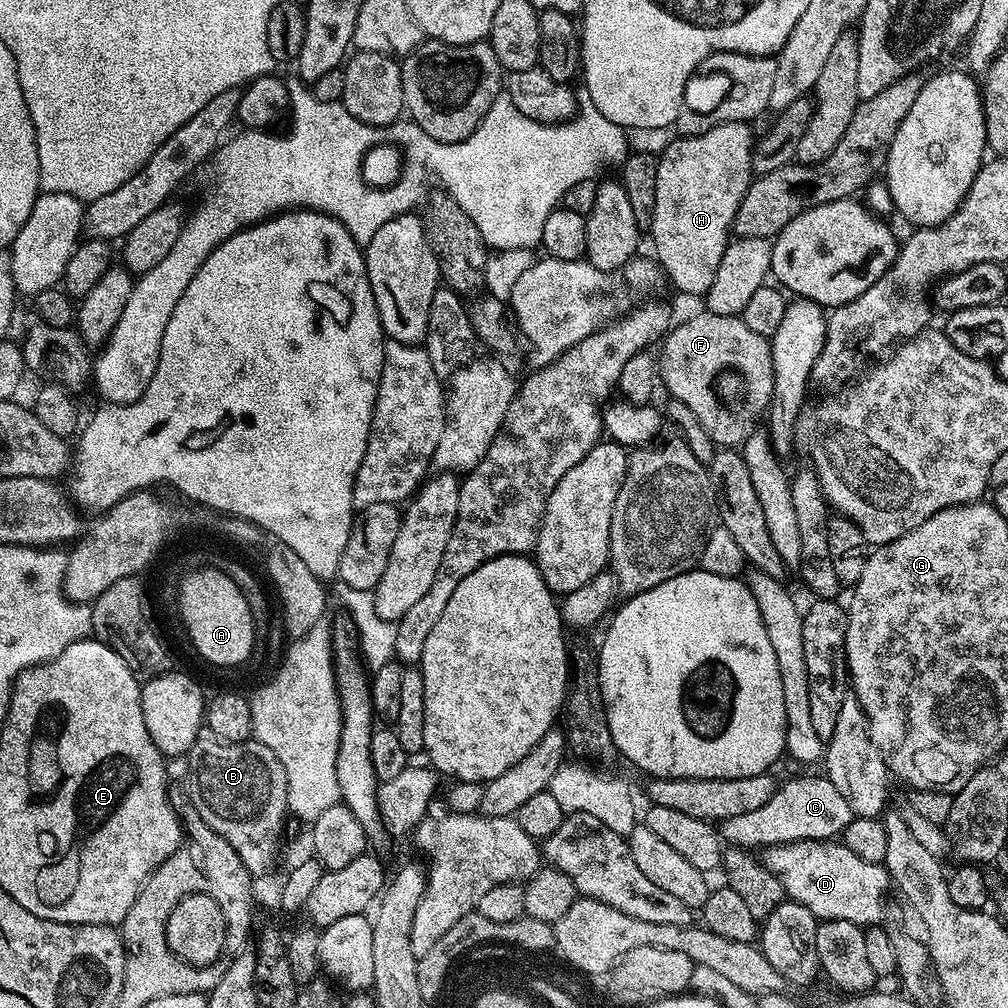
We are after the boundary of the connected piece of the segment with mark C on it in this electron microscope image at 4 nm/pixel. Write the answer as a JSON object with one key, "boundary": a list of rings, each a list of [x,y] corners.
{"boundary":[[[819,775],[796,776],[785,784],[783,781],[770,802],[758,806],[758,810],[719,821],[721,841],[749,850],[763,850],[773,844],[793,844],[803,840],[828,842],[839,837],[854,817],[846,798],[838,794],[834,782],[830,782],[827,775]]]}

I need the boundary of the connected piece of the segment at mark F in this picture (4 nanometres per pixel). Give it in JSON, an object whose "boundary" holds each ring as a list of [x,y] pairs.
{"boundary":[[[707,310],[678,324],[663,337],[658,351],[658,376],[663,387],[668,387],[667,395],[694,410],[717,446],[743,445],[772,405],[774,366],[769,337],[754,334],[739,316],[718,316]]]}

